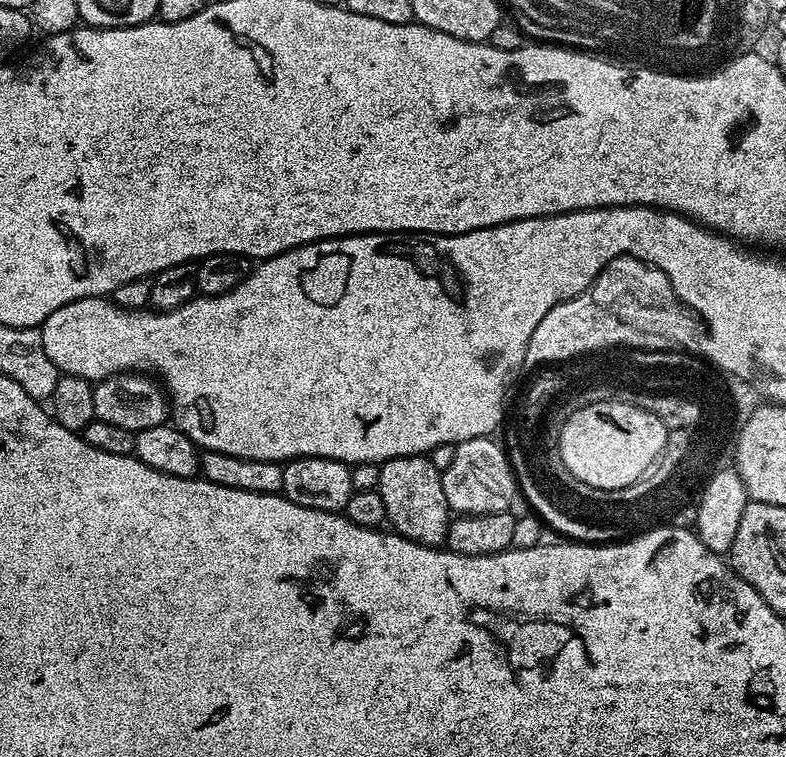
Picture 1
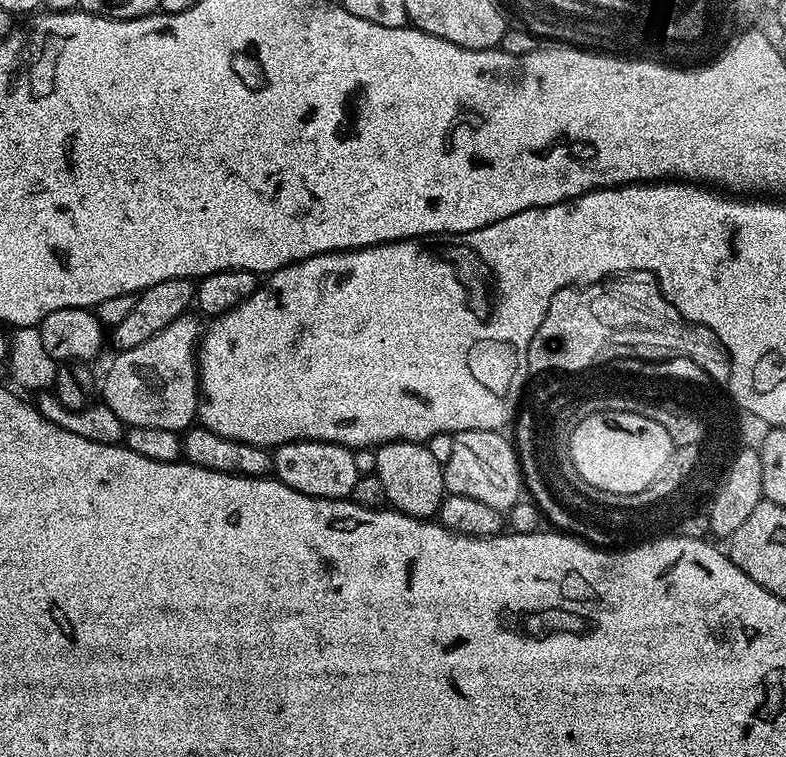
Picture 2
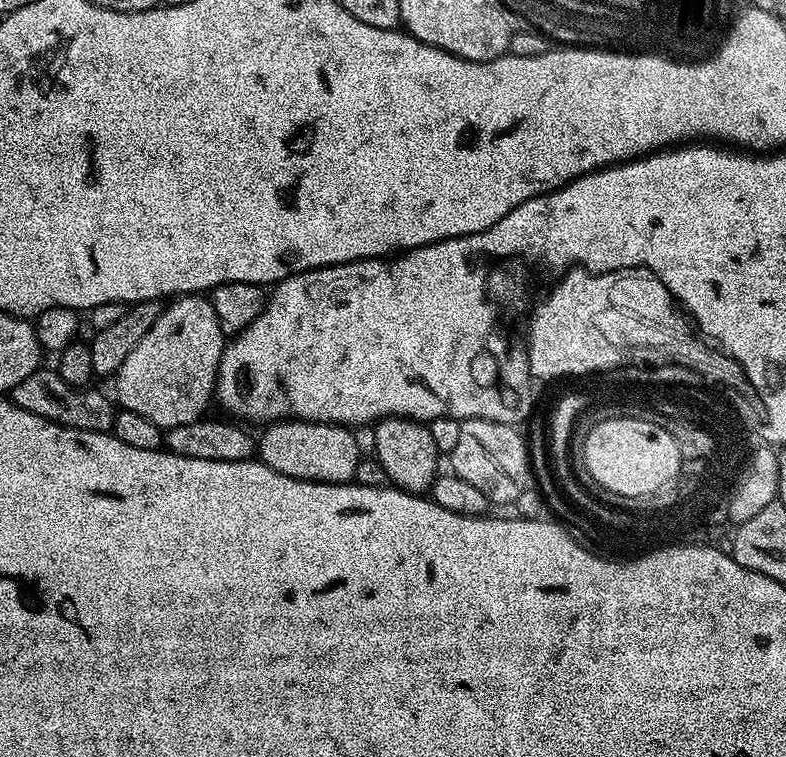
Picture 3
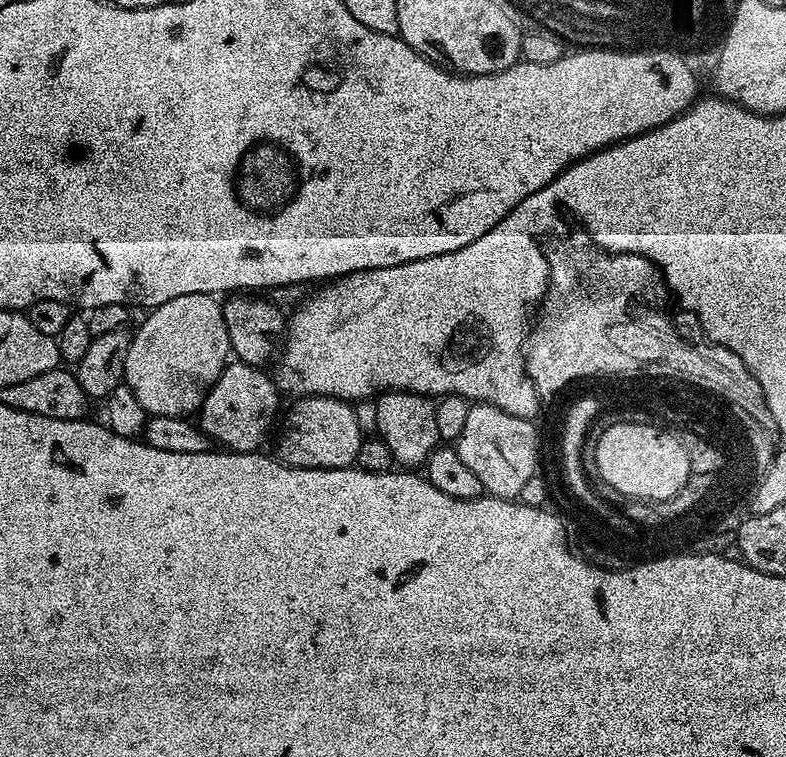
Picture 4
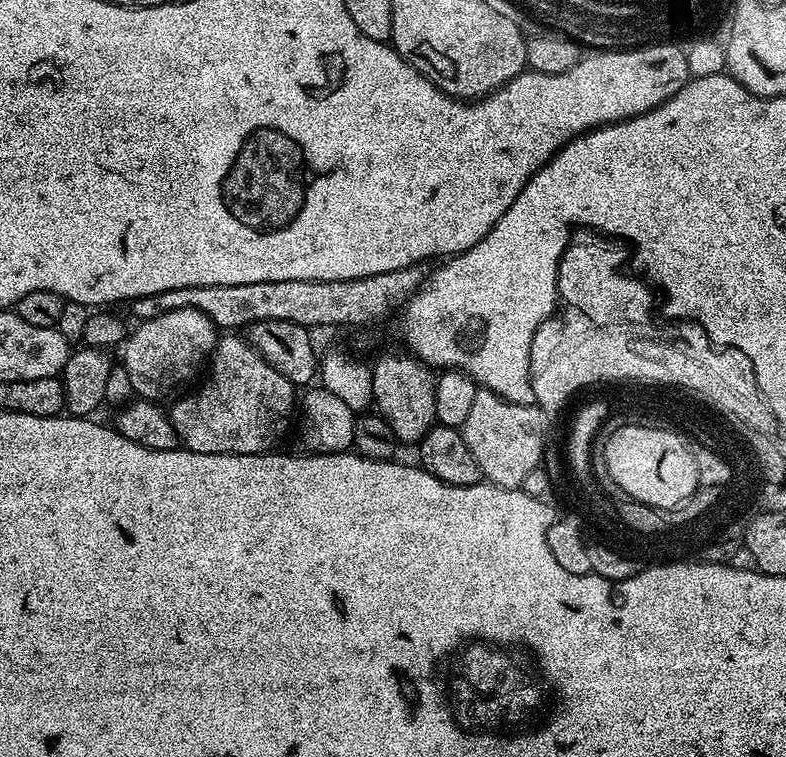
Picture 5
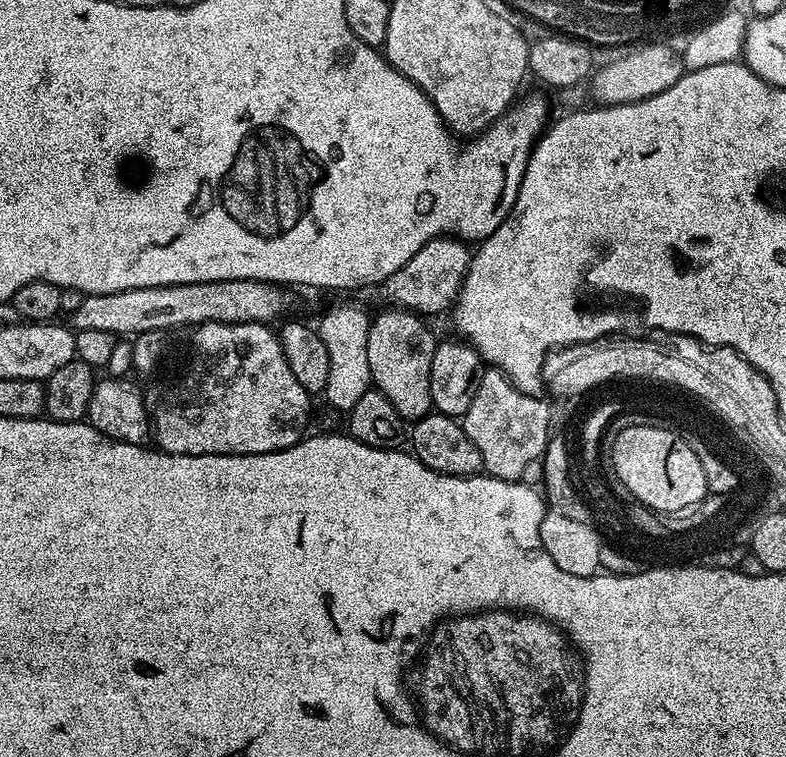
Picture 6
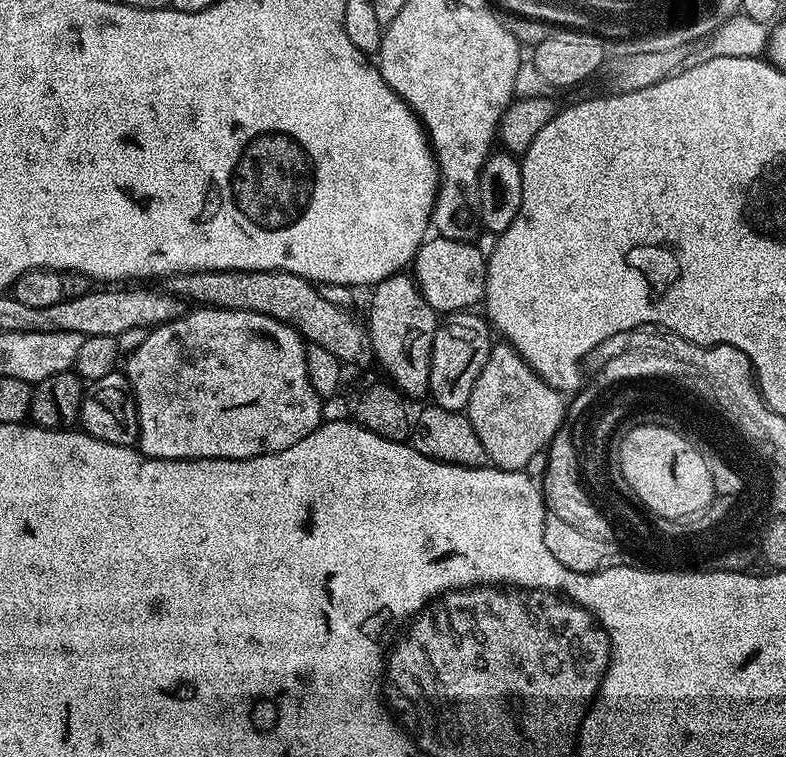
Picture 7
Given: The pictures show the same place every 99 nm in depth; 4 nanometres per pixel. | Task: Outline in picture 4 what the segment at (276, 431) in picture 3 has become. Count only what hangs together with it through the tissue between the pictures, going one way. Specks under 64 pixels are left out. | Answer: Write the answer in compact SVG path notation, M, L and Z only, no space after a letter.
M332 396L299 397L288 412L276 440L274 454L292 468L342 469L353 467L364 433L358 426L355 409Z

